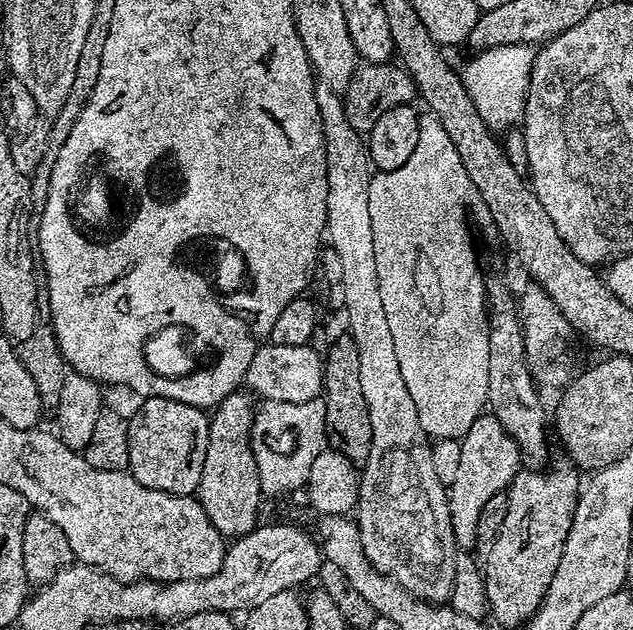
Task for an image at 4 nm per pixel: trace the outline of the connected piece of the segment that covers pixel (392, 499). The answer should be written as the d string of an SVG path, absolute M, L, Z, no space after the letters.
M318 84L315 88L315 103L319 103L327 159L327 241L339 255L343 266L343 308L349 320L347 333L355 339L355 347L359 347L359 383L363 387L363 399L367 399L373 432L369 458L364 461L359 473L361 494L357 497L355 524L363 551L378 571L388 573L408 593L413 593L422 601L445 603L455 583L455 559L459 550L451 527L447 489L439 483L439 475L435 475L435 467L431 463L431 438L423 431L419 423L419 411L415 411L415 403L411 400L411 391L407 391L407 383L403 383L399 355L395 355L395 342L391 340L391 327L387 327L387 315L383 315L383 299L379 296L379 279L375 271L371 207L367 207L371 180L369 147L366 138L354 131L351 123L347 123L344 100L334 93L332 87Z

